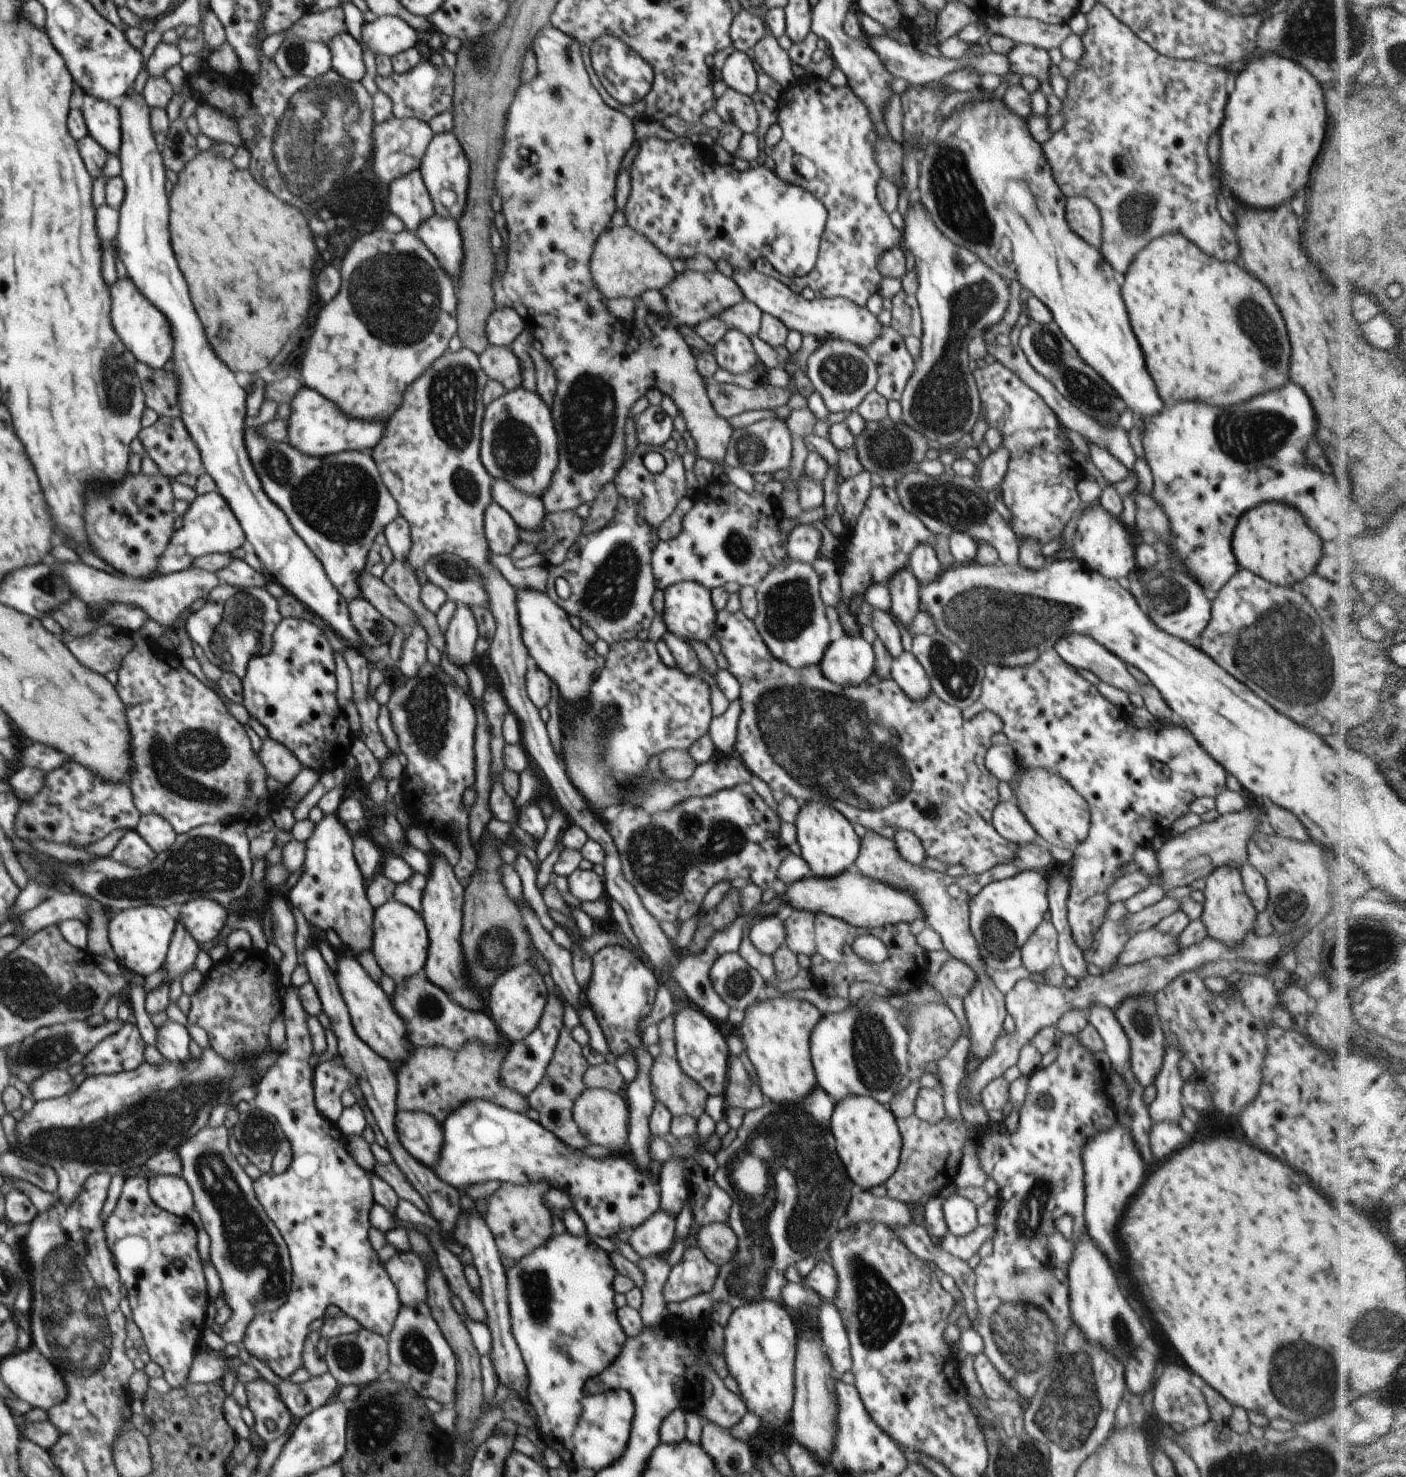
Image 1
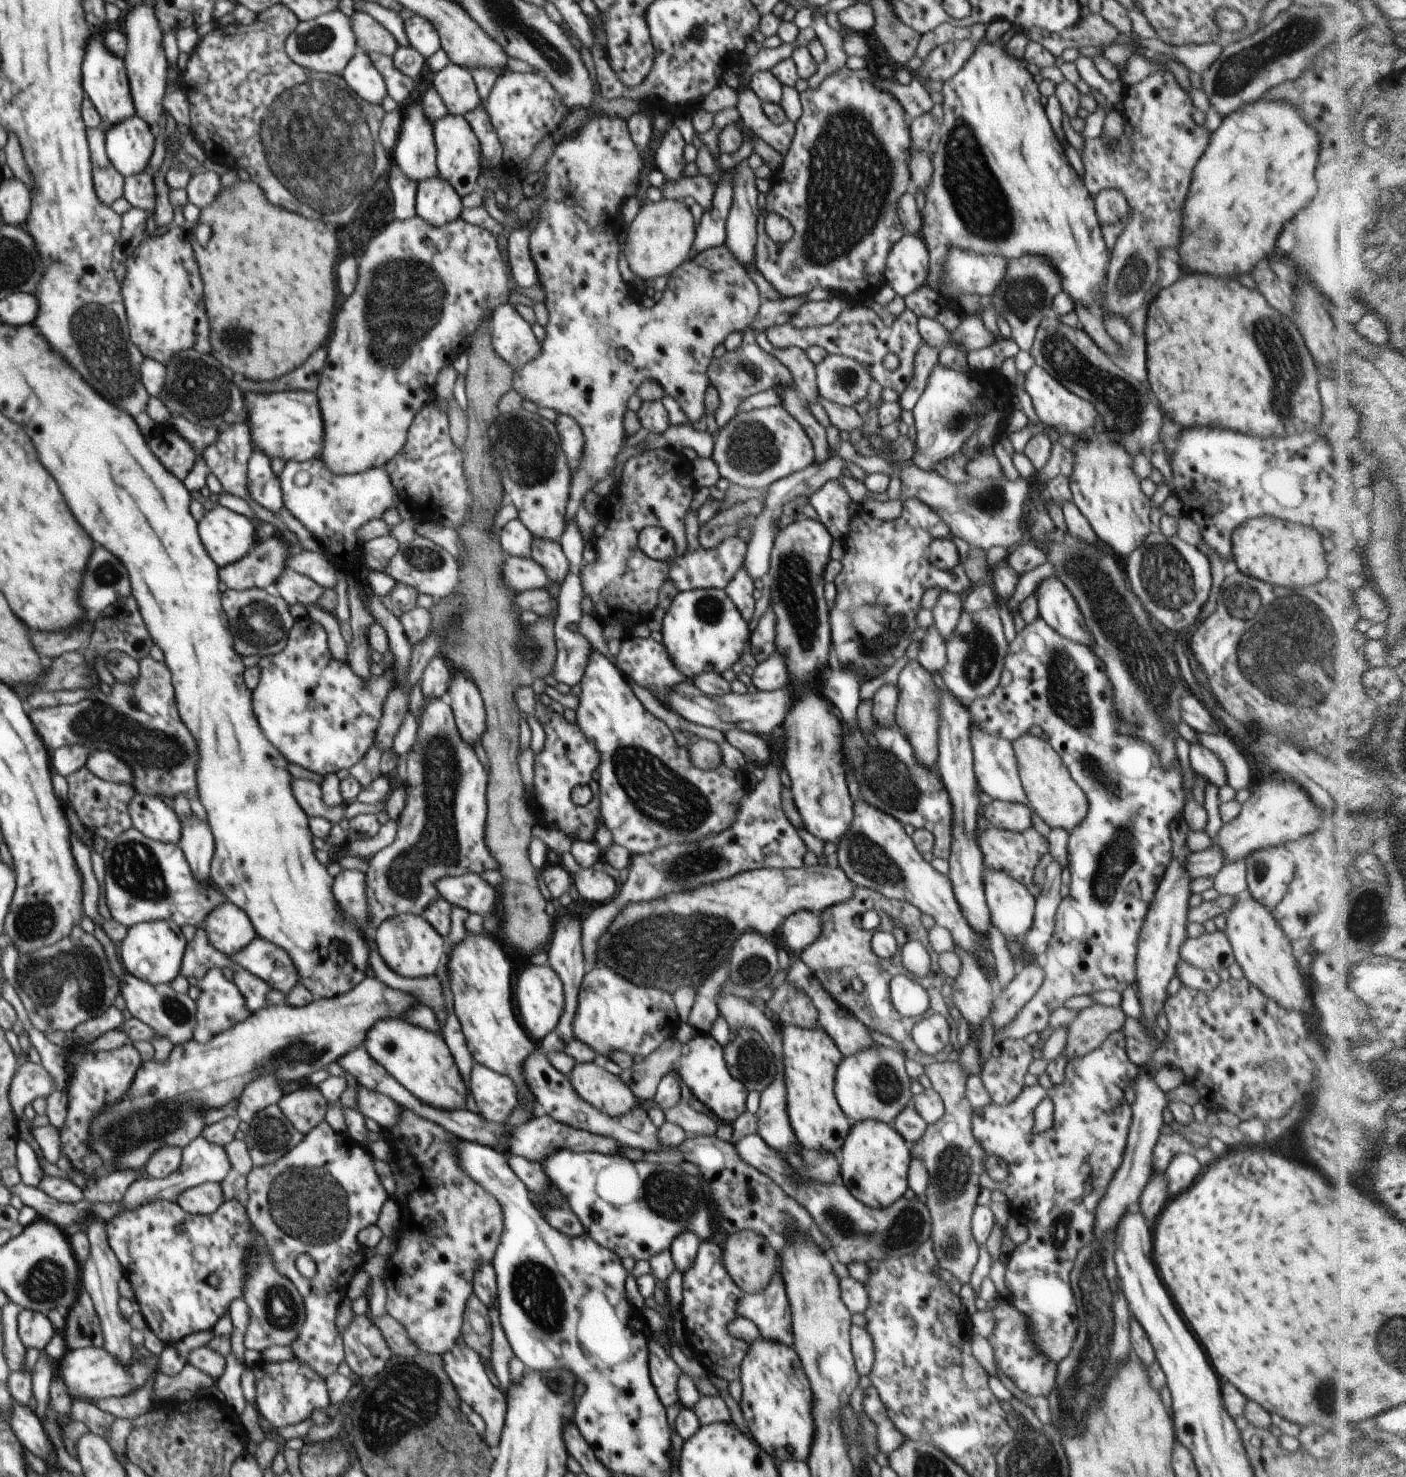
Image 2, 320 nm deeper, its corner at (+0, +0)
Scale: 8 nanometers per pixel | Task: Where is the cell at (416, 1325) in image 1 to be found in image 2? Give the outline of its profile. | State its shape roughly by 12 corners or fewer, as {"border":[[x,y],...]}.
{"border":[[454,1344],[440,1355],[460,1400],[487,1429],[496,1451],[507,1399],[490,1382],[481,1357]]}

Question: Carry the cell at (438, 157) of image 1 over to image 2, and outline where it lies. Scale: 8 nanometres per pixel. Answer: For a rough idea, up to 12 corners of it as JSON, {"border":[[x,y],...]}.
{"border":[[464,115],[433,126],[438,176],[460,196],[478,190],[481,145]]}

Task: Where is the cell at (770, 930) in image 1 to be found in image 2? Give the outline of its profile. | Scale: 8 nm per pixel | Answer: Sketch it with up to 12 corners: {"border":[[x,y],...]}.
{"border":[[796,912],[783,921],[788,952],[800,955],[822,932],[820,915]]}

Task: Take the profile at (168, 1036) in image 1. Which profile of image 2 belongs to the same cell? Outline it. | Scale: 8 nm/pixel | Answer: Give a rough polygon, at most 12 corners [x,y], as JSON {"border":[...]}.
{"border":[[125,970],[126,1009],[170,1044],[193,1039],[195,1001]]}

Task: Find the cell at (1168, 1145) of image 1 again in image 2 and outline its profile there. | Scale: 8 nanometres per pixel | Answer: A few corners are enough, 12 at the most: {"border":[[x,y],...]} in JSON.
{"border":[[1176,1154],[1165,1171],[1168,1194],[1188,1190],[1202,1170],[1193,1154]]}

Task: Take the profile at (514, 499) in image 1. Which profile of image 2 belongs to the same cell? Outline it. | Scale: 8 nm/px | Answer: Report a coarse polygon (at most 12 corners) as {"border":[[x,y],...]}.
{"border":[[533,536],[531,558],[561,584],[568,560],[560,542]]}

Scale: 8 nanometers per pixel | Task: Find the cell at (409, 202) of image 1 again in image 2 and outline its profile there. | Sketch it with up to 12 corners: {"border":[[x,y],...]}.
{"border":[[422,103],[403,107],[392,150],[416,184],[438,176],[434,128]]}

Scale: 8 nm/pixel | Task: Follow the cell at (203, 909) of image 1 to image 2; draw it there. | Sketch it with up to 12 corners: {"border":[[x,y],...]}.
{"border":[[229,901],[201,927],[227,956],[257,936],[246,912]]}

